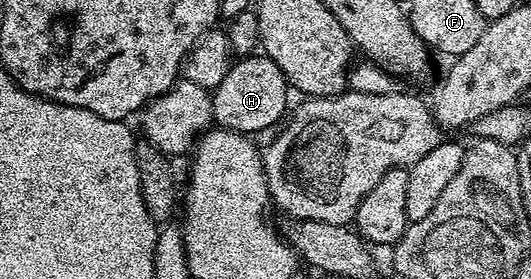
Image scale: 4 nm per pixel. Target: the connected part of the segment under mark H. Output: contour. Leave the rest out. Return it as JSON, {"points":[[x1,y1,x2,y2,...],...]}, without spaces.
{"points":[[257,52,233,61,226,76,222,76,222,84,211,91,212,117,217,127,235,130,237,134,256,136,259,130,271,131,285,117,289,109,288,94,290,87,284,79,282,68,278,68,278,64,274,64,267,54]]}

